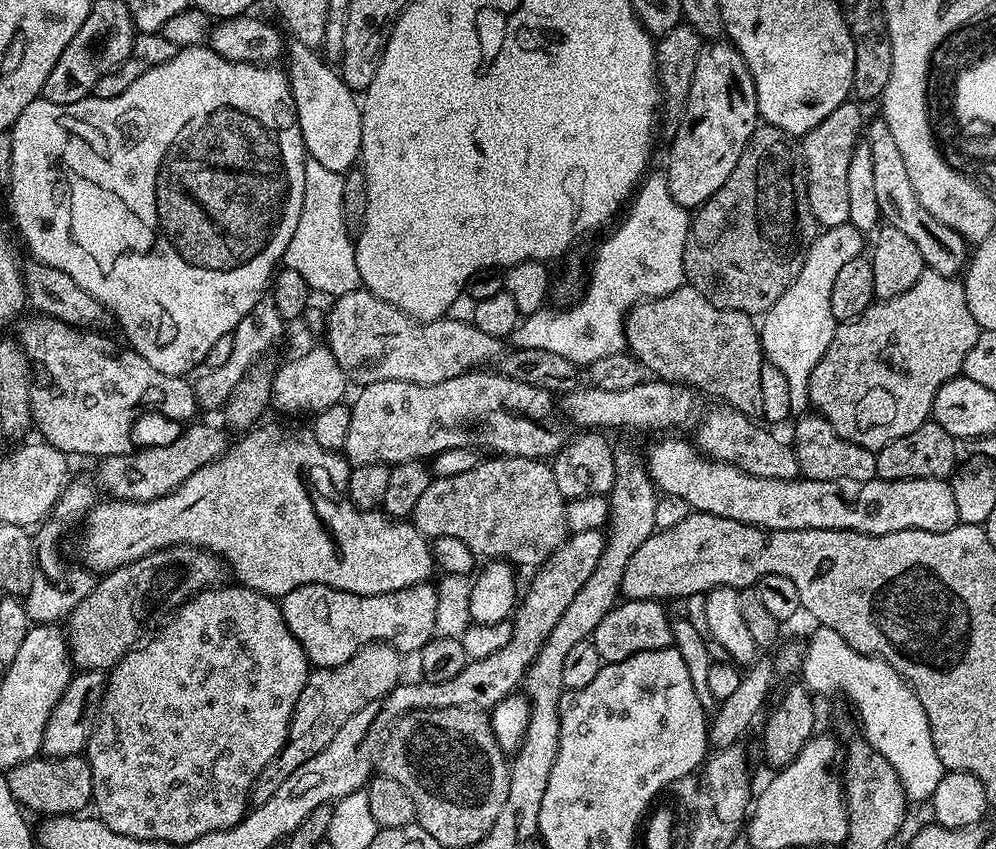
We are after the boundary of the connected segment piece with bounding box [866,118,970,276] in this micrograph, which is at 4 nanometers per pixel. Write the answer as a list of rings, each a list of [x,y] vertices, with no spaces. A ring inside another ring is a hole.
[[[876,118],[876,121],[869,128],[867,125],[866,140],[870,146],[870,158],[874,162],[874,194],[878,198],[878,210],[881,217],[891,227],[902,230],[902,234],[907,234],[913,240],[914,246],[918,246],[918,251],[922,254],[927,271],[937,272],[943,276],[956,276],[965,267],[966,257],[970,252],[970,248],[964,245],[965,237],[959,232],[950,230],[950,226],[946,226],[944,222],[938,222],[938,218],[934,218],[934,214],[930,214],[920,205],[914,194],[914,186],[910,186],[910,176],[906,174],[903,167],[902,154],[898,154],[898,146],[894,143],[894,136],[890,134],[883,118]]]

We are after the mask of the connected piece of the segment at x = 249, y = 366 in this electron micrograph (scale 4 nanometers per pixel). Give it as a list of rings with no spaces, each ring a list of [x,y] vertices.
[[[272,299],[259,300],[230,334],[234,342],[234,350],[230,350],[230,359],[223,366],[214,366],[199,373],[200,381],[195,381],[194,384],[197,405],[208,412],[214,411],[215,408],[216,411],[223,409],[230,394],[234,394],[238,382],[242,382],[242,378],[253,371],[259,365],[256,363],[283,338],[284,328],[286,328],[286,321],[278,314],[278,306],[274,306]]]

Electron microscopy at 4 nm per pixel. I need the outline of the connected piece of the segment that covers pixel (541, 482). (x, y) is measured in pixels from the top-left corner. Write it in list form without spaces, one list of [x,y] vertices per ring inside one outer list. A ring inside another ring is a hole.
[[[501,456],[481,459],[474,470],[454,474],[454,478],[435,477],[432,484],[426,486],[422,498],[418,498],[418,506],[414,506],[410,520],[426,537],[462,538],[477,558],[499,558],[513,566],[539,566],[554,554],[554,550],[563,546],[569,535],[565,503],[562,490],[558,490],[558,482],[554,482],[552,469],[544,460]]]

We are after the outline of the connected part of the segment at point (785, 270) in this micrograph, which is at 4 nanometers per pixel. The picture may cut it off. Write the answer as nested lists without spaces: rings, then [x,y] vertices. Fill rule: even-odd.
[[[761,123],[750,134],[738,166],[730,170],[730,178],[691,217],[684,247],[684,278],[716,308],[749,314],[767,312],[798,278],[808,247],[816,241],[818,225],[814,214],[810,214],[804,185],[804,157],[801,149],[792,148],[791,143],[788,133],[778,130],[778,126]]]

